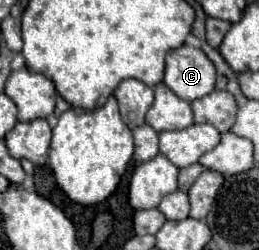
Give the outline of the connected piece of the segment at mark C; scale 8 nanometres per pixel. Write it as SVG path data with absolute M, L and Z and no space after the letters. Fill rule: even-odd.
M181 46L167 54L163 84L179 98L193 102L215 88L215 66L203 50Z

